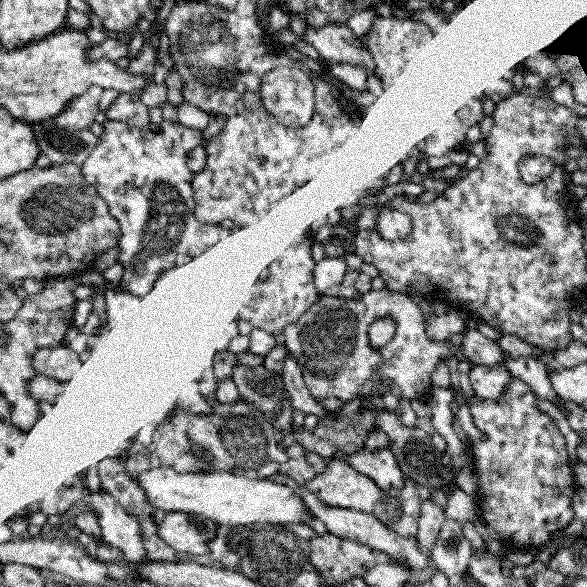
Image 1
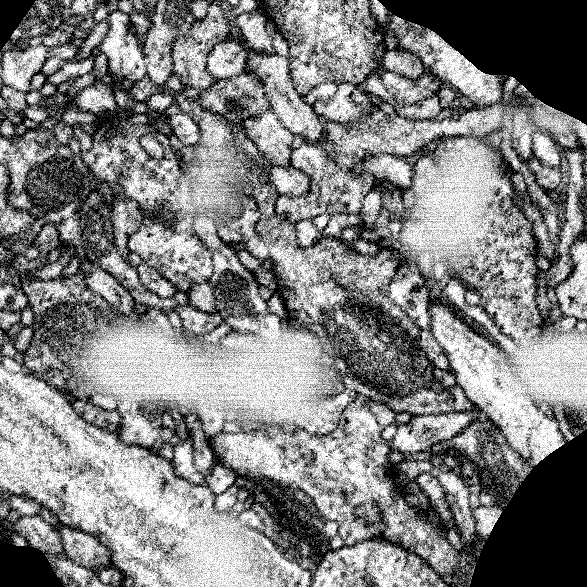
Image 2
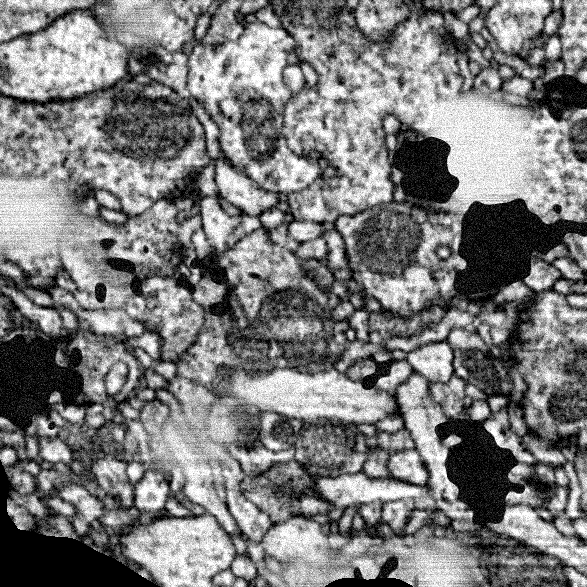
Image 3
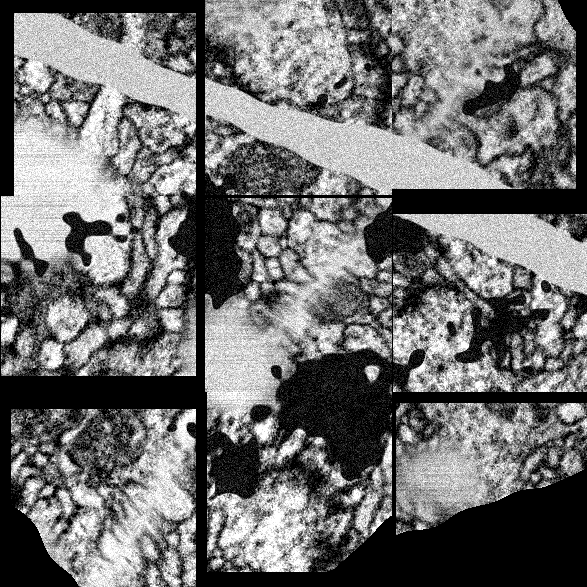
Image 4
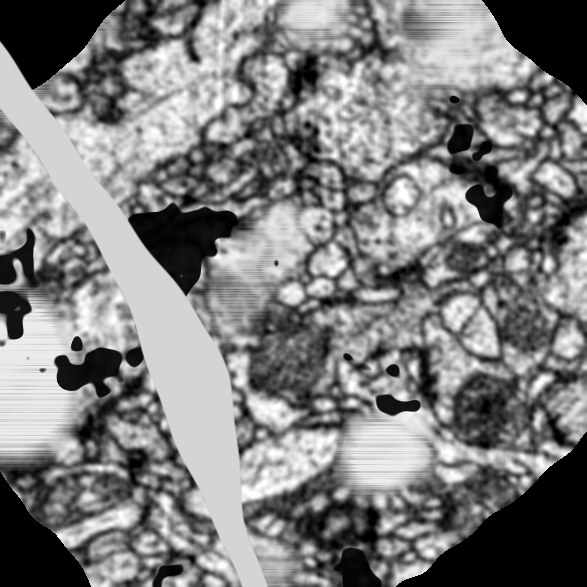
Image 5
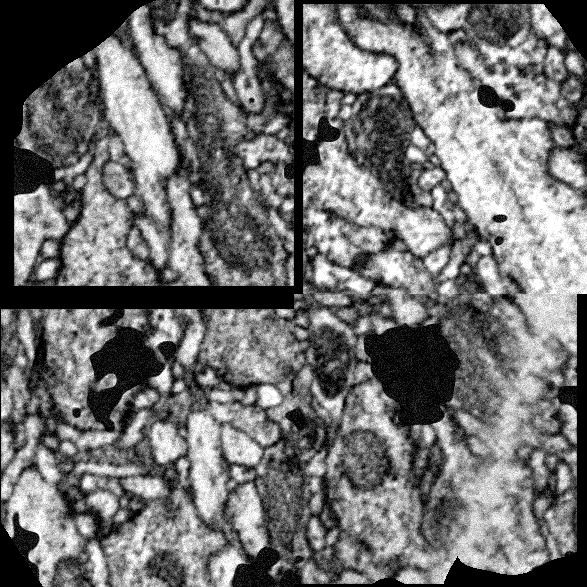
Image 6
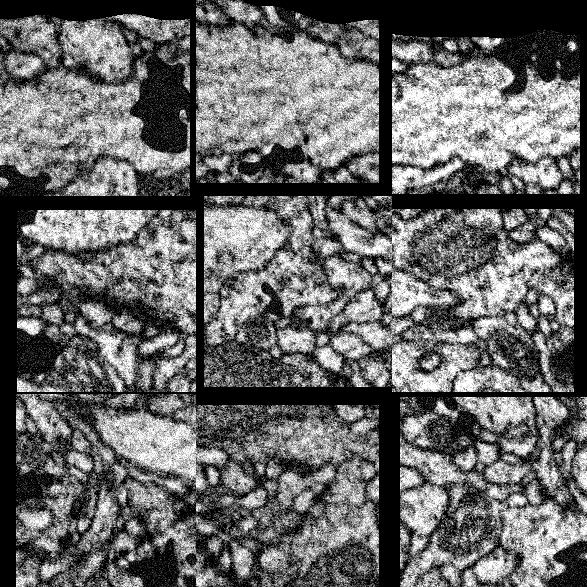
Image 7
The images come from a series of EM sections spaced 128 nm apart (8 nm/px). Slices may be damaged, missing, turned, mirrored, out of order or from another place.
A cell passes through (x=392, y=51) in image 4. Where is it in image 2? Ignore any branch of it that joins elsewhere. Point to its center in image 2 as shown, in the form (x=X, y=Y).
(x=251, y=518)

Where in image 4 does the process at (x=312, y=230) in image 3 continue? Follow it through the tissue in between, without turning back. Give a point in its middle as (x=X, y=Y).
(x=289, y=262)

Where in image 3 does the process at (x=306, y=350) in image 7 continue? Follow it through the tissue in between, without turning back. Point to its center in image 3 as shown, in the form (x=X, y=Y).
(x=238, y=189)

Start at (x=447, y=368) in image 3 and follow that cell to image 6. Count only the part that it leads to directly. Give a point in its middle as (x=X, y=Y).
(x=237, y=448)

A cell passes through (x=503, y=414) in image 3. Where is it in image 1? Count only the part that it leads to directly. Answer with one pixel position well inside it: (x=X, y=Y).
(x=489, y=573)

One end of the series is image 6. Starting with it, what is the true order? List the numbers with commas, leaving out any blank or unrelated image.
6, 2, 7, 5, 4, 1, 3

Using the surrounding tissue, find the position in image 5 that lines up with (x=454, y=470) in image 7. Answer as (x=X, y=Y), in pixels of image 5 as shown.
(x=484, y=283)

